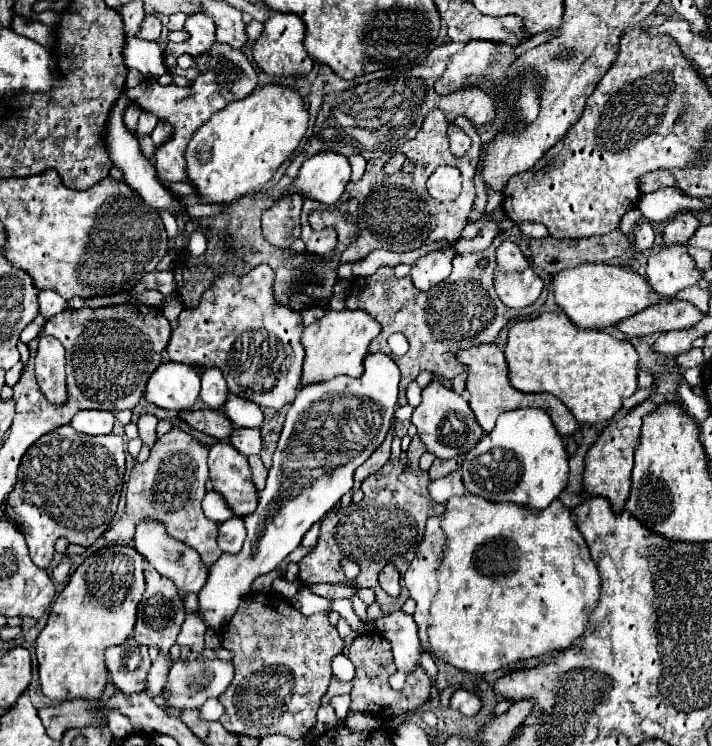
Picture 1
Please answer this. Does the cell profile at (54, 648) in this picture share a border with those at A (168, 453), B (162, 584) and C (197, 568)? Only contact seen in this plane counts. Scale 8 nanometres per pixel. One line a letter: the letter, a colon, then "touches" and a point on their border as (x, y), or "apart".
A: touches (119, 544)
B: touches (141, 598)
C: touches (138, 552)

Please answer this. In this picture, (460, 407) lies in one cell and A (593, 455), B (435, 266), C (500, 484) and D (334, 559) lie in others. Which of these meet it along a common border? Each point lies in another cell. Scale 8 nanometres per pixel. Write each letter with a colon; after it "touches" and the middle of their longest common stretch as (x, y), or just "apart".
A: apart
B: apart
C: touches (475, 444)
D: touches (421, 442)

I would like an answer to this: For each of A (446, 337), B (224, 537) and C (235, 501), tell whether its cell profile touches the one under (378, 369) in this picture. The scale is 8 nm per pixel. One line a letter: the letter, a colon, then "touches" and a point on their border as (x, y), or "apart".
A: touches (399, 379)
B: touches (243, 543)
C: touches (257, 503)

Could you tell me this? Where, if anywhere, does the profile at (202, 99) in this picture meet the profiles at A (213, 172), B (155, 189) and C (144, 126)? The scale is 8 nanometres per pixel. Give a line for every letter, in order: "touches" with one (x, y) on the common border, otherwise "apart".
A: touches (206, 122)
B: touches (156, 173)
C: touches (152, 114)

